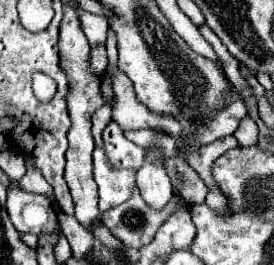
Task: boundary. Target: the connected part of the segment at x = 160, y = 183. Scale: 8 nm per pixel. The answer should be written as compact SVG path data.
M148 149L148 159L136 173L136 185L140 195L156 209L162 209L174 193L174 187L162 167L162 161L164 155L160 153L160 149Z

